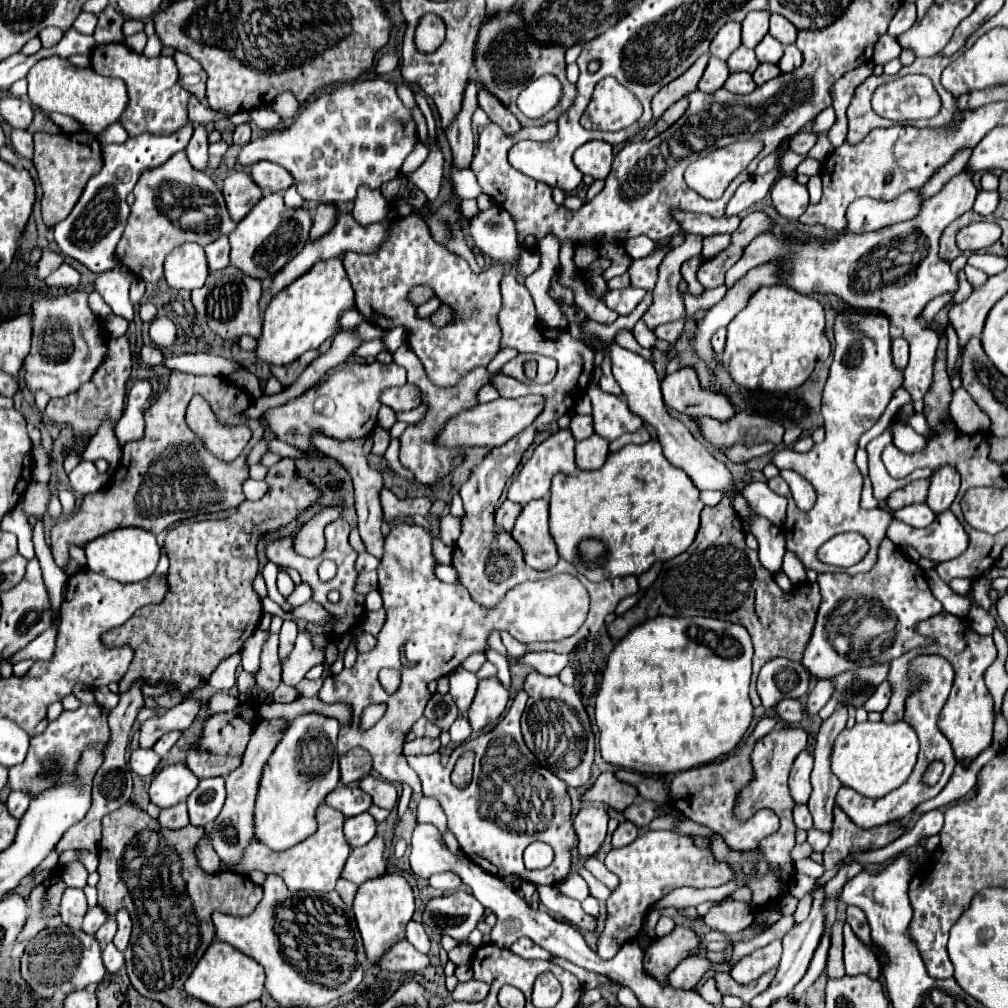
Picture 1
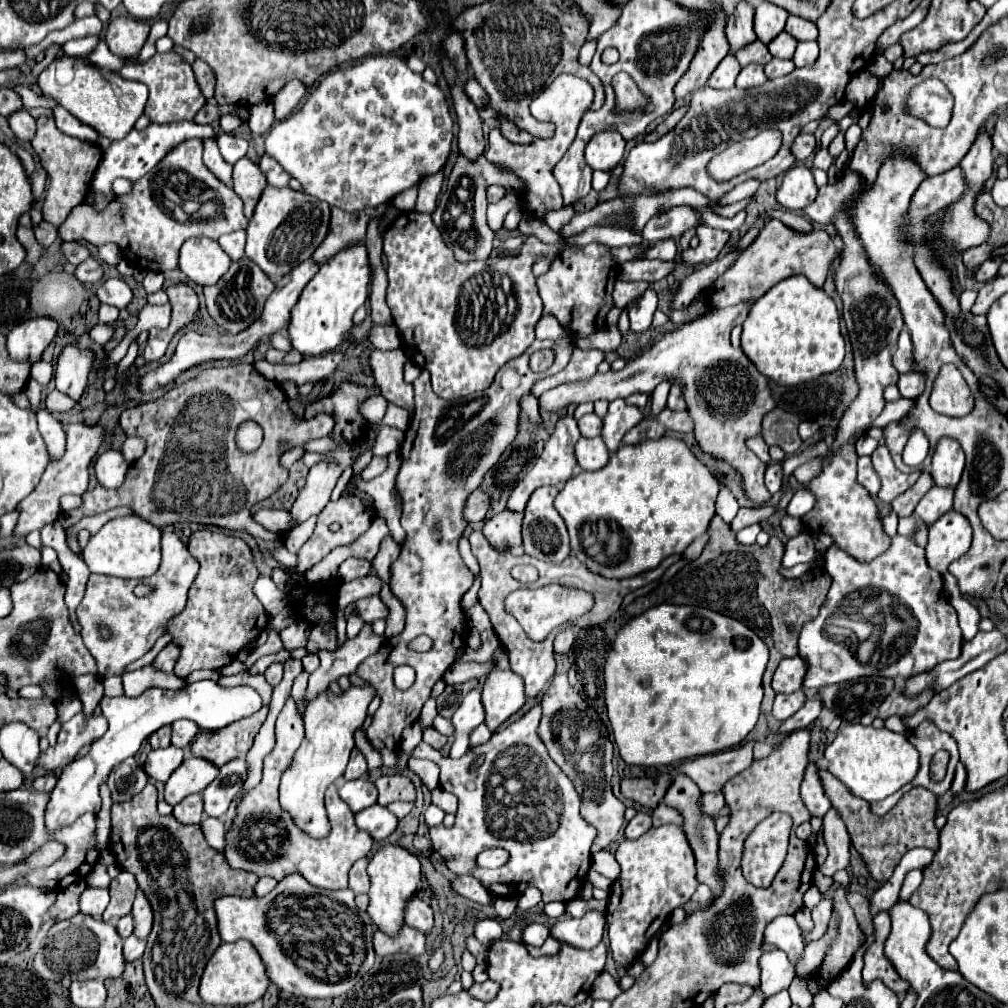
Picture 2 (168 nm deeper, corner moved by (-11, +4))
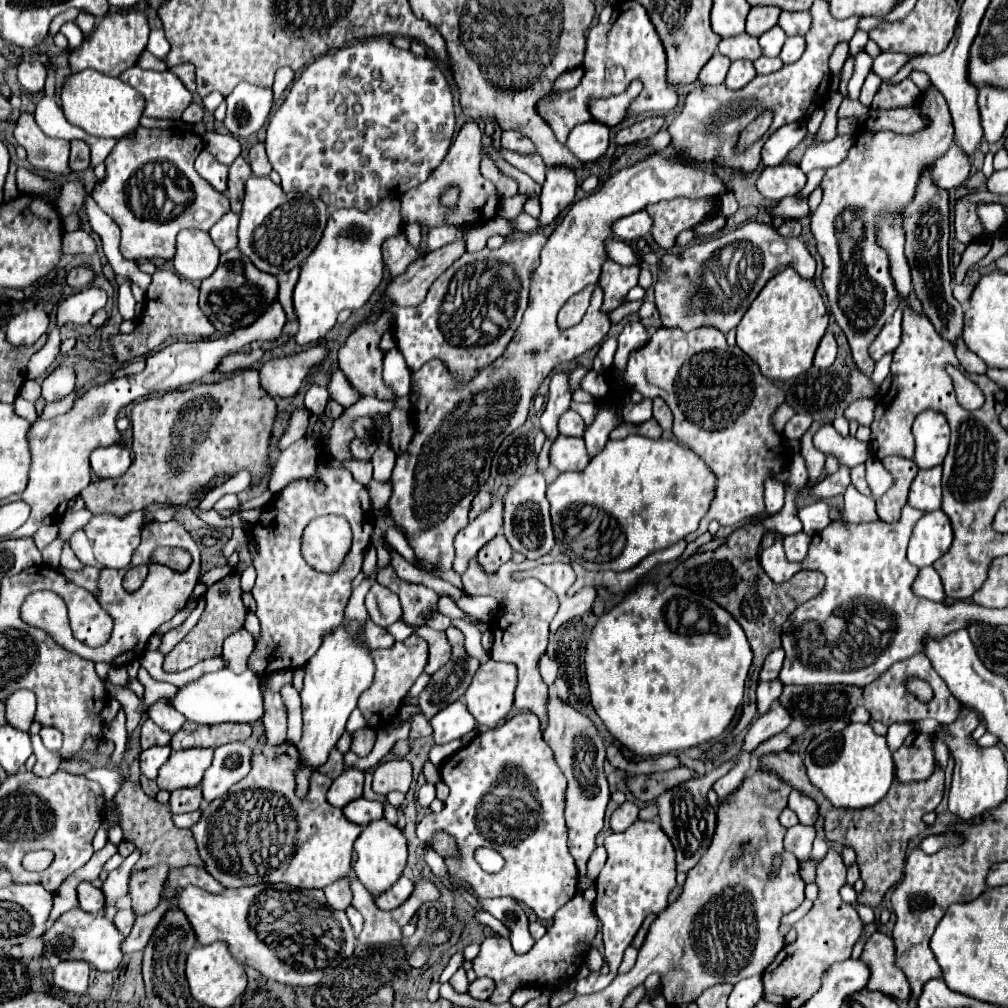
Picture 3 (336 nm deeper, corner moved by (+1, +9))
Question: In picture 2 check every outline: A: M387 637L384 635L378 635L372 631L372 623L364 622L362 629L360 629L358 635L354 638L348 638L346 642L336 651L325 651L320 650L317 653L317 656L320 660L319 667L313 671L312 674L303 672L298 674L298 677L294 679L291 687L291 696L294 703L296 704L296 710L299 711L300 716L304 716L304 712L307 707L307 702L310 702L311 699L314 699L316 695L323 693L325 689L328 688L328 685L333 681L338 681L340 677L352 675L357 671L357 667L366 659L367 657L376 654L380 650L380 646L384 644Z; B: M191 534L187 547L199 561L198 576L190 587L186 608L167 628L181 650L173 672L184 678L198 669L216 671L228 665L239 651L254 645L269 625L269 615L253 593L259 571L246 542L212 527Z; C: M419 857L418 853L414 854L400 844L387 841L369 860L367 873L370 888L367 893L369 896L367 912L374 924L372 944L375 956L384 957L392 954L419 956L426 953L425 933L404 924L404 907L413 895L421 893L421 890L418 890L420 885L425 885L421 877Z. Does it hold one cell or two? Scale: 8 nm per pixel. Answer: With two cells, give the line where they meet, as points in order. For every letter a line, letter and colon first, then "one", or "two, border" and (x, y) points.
A: two, border (309, 674), (307, 686), (304, 690), (304, 700), (306, 702)
B: one
C: two, border (405, 924), (395, 935), (388, 935), (374, 925)

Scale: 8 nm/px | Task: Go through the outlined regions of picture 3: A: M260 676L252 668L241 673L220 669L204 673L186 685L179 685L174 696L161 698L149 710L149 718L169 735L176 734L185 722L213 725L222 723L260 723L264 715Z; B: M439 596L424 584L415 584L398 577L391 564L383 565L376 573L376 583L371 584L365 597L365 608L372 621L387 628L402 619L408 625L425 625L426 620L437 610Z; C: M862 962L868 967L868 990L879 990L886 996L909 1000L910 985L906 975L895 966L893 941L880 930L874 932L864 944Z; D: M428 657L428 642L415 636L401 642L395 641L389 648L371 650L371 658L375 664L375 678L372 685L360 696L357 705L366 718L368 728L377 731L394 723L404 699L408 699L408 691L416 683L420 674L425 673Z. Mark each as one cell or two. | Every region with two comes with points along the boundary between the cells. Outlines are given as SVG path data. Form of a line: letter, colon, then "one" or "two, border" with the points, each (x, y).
A: two, border (167, 698), (167, 702), (182, 714), (187, 721)
B: two, border (376, 583), (384, 585), (398, 596), (402, 618)
C: one
D: one

